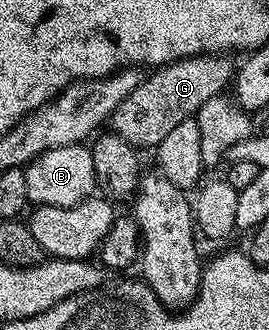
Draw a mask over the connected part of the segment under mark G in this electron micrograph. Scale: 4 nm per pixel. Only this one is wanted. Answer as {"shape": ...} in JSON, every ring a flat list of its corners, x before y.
{"shape":[[201,53,199,57,185,57,171,65,155,68,151,72,154,74,143,76,136,91,116,107,108,122,109,128,134,149,153,150,179,123,191,120,208,99,223,92,233,82,236,65,230,59,217,53]]}

